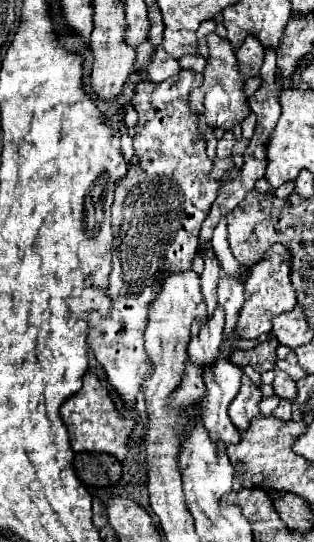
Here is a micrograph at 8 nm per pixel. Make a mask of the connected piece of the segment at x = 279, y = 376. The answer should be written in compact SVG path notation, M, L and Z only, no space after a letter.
M274 369L274 371L276 371L276 379L272 385L274 385L276 395L280 395L282 399L288 399L288 401L294 401L294 397L298 395L294 379L286 371L280 371L280 369Z

